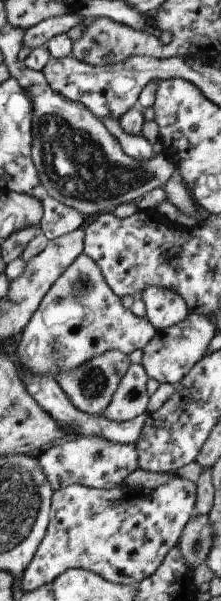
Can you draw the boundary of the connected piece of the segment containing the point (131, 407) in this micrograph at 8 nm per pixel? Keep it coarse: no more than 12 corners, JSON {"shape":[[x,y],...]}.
{"shape":[[140,363],[122,375],[101,416],[146,414],[148,376]]}

